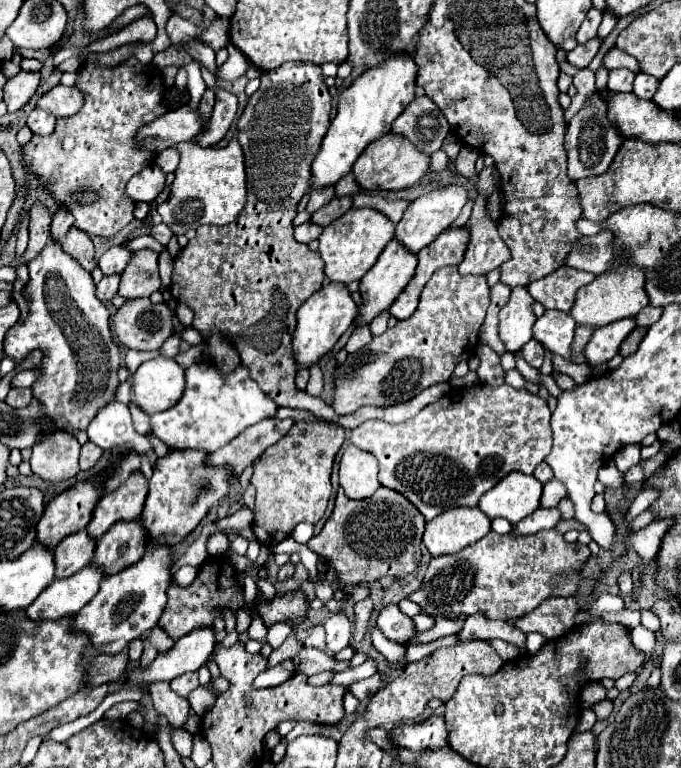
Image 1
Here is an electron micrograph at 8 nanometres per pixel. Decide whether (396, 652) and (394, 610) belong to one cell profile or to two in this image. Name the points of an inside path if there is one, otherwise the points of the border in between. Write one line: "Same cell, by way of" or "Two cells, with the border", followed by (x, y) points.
Two cells, with the border (376, 625), (378, 626), (378, 629), (380, 629), (380, 631), (382, 631), (382, 633), (389, 640), (407, 644)

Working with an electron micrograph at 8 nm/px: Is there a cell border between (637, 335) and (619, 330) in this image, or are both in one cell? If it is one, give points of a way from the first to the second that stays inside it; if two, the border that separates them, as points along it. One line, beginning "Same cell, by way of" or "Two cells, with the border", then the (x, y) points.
Two cells, with the border (619, 353), (622, 341), (637, 326)

